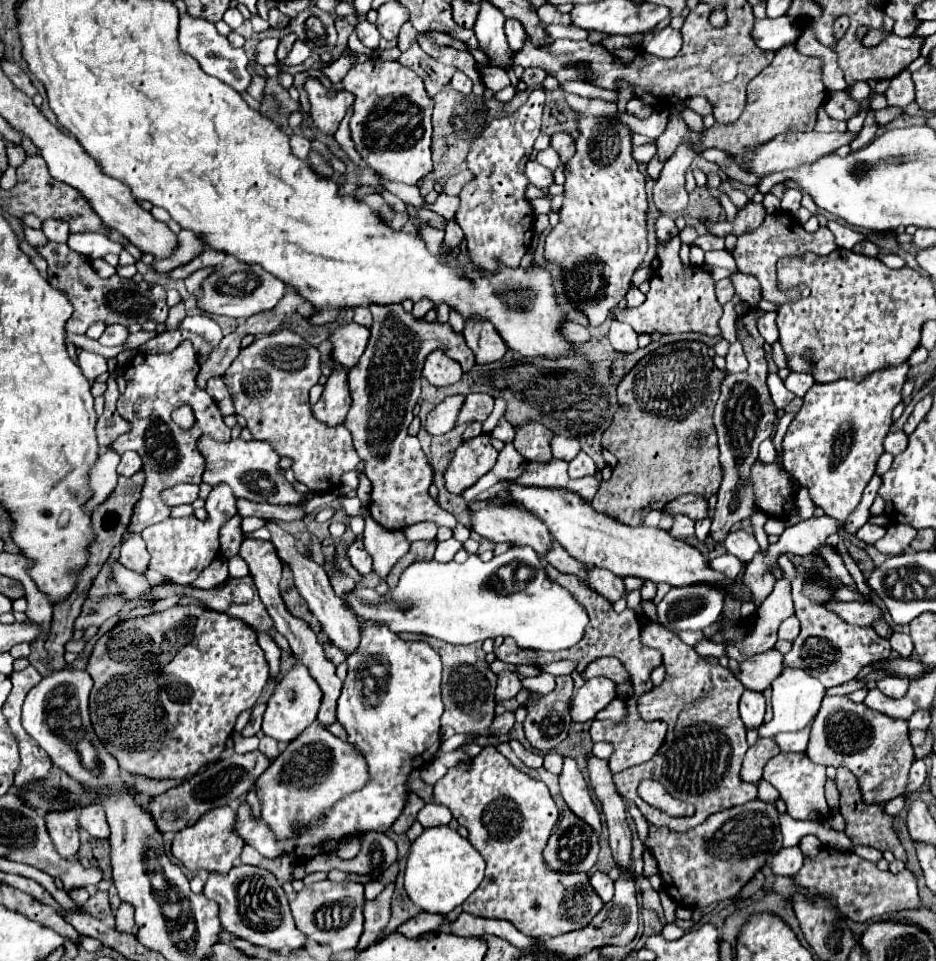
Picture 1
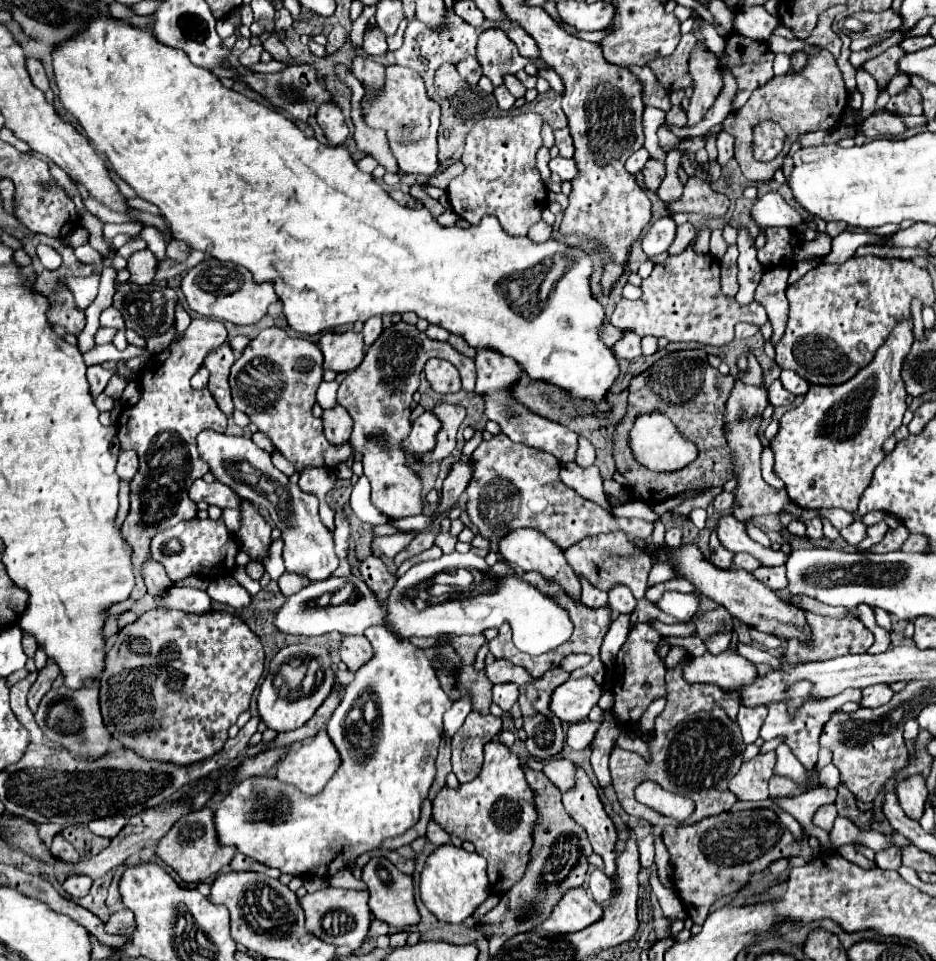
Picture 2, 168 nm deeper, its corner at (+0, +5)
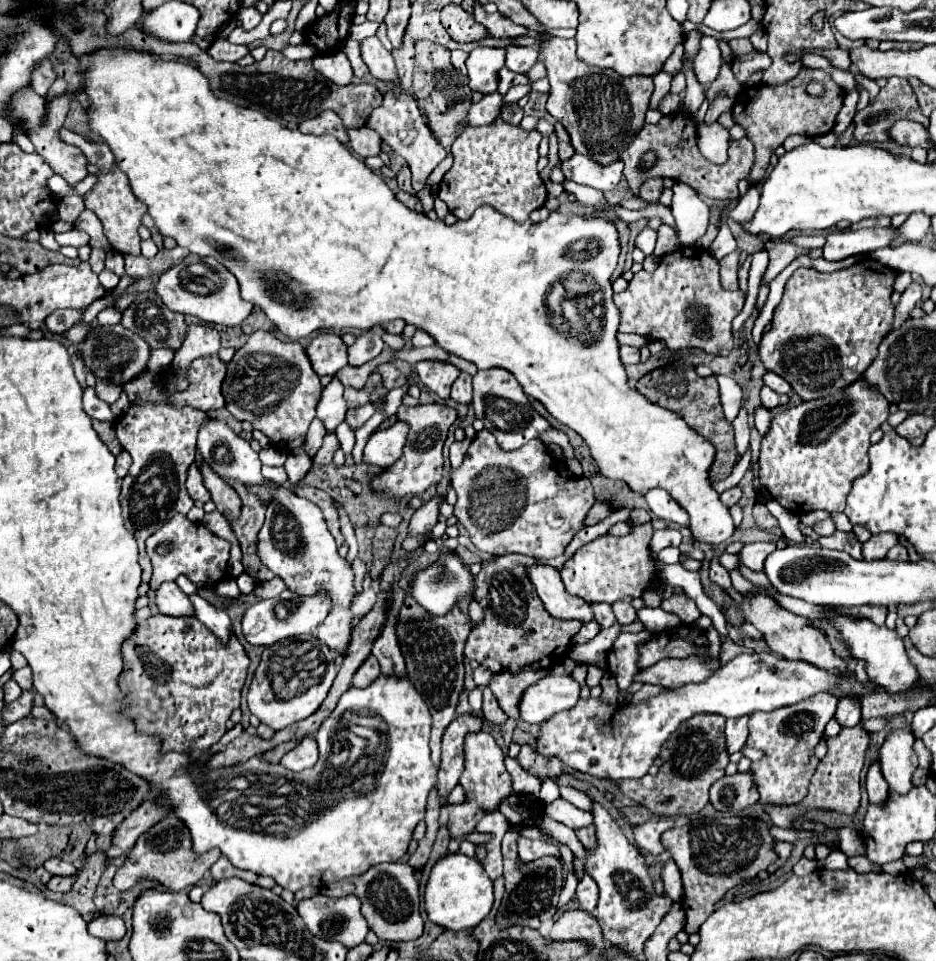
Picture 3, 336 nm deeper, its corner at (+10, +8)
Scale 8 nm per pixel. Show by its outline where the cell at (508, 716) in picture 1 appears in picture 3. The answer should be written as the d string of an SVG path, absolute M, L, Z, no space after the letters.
M462 714L450 722L442 738L442 764L438 770L438 792L440 800L446 802L448 792L458 784L460 774L464 772L464 740L466 734L478 732L484 726L484 720L474 714Z

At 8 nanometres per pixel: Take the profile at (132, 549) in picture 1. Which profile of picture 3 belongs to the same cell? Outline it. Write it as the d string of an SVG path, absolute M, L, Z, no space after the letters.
M162 582L156 590L156 606L162 614L170 616L190 616L192 604L188 596L174 584L174 582Z

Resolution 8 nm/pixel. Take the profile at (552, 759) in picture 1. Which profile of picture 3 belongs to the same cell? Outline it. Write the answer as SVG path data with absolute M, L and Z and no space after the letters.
M558 786L558 788L560 788L560 796L564 800L572 802L580 810L590 810L590 798L584 792L580 792L580 790L572 788L572 786Z

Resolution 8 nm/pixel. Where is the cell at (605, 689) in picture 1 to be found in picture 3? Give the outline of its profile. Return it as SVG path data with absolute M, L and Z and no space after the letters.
M550 674L524 692L520 714L528 724L540 724L562 710L570 710L578 700L580 684L572 676Z

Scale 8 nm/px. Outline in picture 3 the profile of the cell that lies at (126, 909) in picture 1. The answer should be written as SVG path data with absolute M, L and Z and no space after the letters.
M100 914L88 924L88 932L100 940L120 940L126 934L124 920L114 914Z

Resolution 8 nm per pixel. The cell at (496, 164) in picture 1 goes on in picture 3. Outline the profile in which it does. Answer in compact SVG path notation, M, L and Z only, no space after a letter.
M494 120L488 126L464 126L460 136L454 140L452 144L452 158L454 164L452 168L444 174L442 182L440 182L440 200L446 202L448 210L458 218L458 220L466 220L472 216L472 212L482 206L482 204L490 204L492 208L496 208L500 214L512 218L514 222L526 222L530 212L540 208L546 202L546 186L542 182L542 178L538 176L536 170L536 162L540 158L538 154L538 144L542 140L542 134L538 130L522 130L520 126L508 124L504 120Z

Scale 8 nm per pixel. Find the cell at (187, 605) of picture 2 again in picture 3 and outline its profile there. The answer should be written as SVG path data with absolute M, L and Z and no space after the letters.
M190 594L188 596L192 606L194 606L194 616L208 628L212 630L220 640L228 640L228 636L232 634L232 624L230 624L230 618L224 610L208 604L202 596L198 594Z

